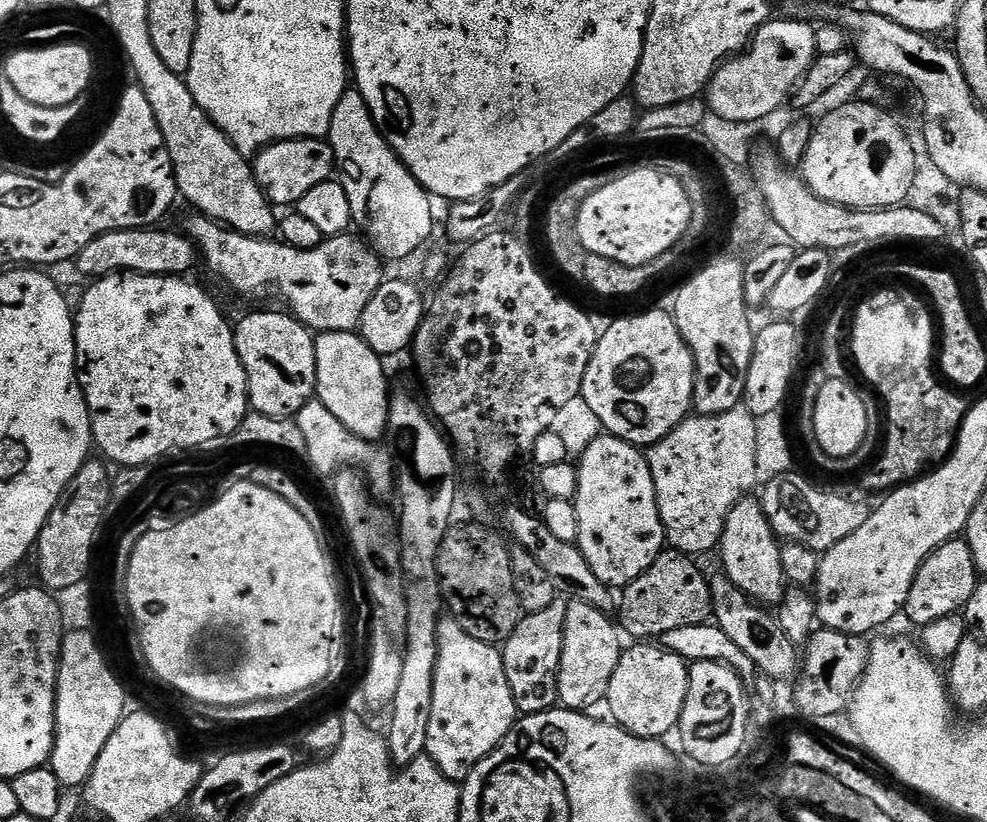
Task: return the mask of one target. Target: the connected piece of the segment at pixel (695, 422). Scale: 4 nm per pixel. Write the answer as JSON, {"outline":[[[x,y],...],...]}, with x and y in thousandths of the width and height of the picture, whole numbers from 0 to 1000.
{"outline":[[[753,493],[746,495],[744,499],[737,500],[736,504],[723,506],[710,506],[703,504],[691,512],[675,533],[667,539],[660,540],[653,549],[656,564],[659,567],[660,580],[663,584],[665,609],[668,613],[668,625],[671,630],[674,656],[676,661],[688,672],[694,672],[700,676],[708,676],[707,674],[721,670],[728,663],[730,650],[734,648],[734,642],[737,630],[739,630],[740,620],[747,614],[750,608],[755,607],[761,599],[764,591],[767,592],[769,584],[767,582],[767,507],[765,507],[758,496]]]}

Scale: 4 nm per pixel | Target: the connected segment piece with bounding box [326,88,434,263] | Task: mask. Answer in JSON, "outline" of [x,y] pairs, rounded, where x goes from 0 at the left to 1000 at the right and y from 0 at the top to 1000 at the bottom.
{"outline":[[[360,107],[350,108],[343,120],[330,168],[338,182],[342,221],[355,243],[358,274],[366,279],[363,280],[379,308],[396,320],[432,299],[440,280],[439,242],[394,179],[378,148],[370,120]]]}

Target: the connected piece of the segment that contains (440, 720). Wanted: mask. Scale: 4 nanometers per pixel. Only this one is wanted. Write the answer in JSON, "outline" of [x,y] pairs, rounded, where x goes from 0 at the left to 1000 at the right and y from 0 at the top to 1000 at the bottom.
{"outline":[[[447,753],[444,762],[444,805],[440,815],[440,854],[436,858],[436,888],[432,917],[452,942],[469,951],[515,897],[525,875],[521,844],[513,830],[508,790],[468,766],[463,754]]]}

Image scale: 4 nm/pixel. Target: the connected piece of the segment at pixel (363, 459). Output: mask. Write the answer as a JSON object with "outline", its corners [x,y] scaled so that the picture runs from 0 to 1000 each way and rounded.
{"outline":[[[324,485],[313,487],[298,510],[306,523],[306,533],[310,533],[311,563],[316,563],[322,573],[332,574],[331,577],[339,575],[341,572],[364,572],[371,580],[378,600],[393,599],[396,594],[398,597],[398,556],[390,546],[389,551],[387,546],[381,545],[385,543],[378,536],[368,535],[355,528],[355,523],[351,523],[351,518],[347,518],[347,513],[342,513],[342,509],[334,504],[334,499],[330,499],[330,494]]]}

